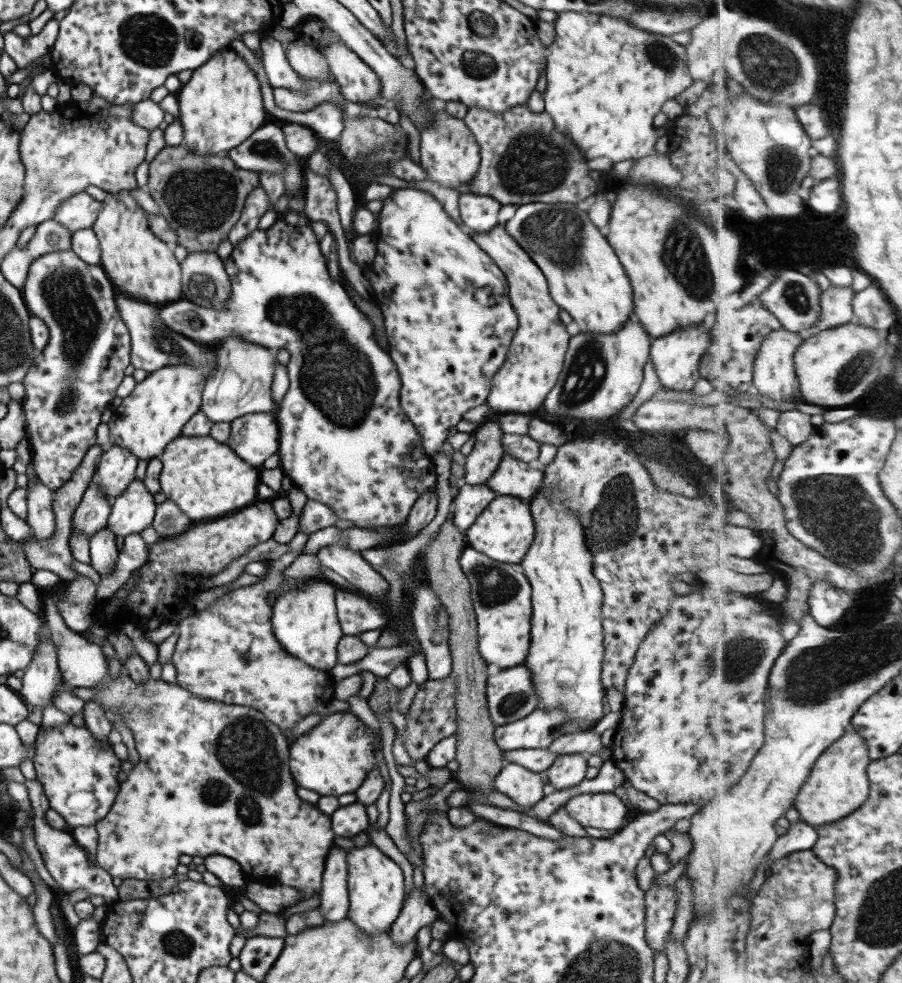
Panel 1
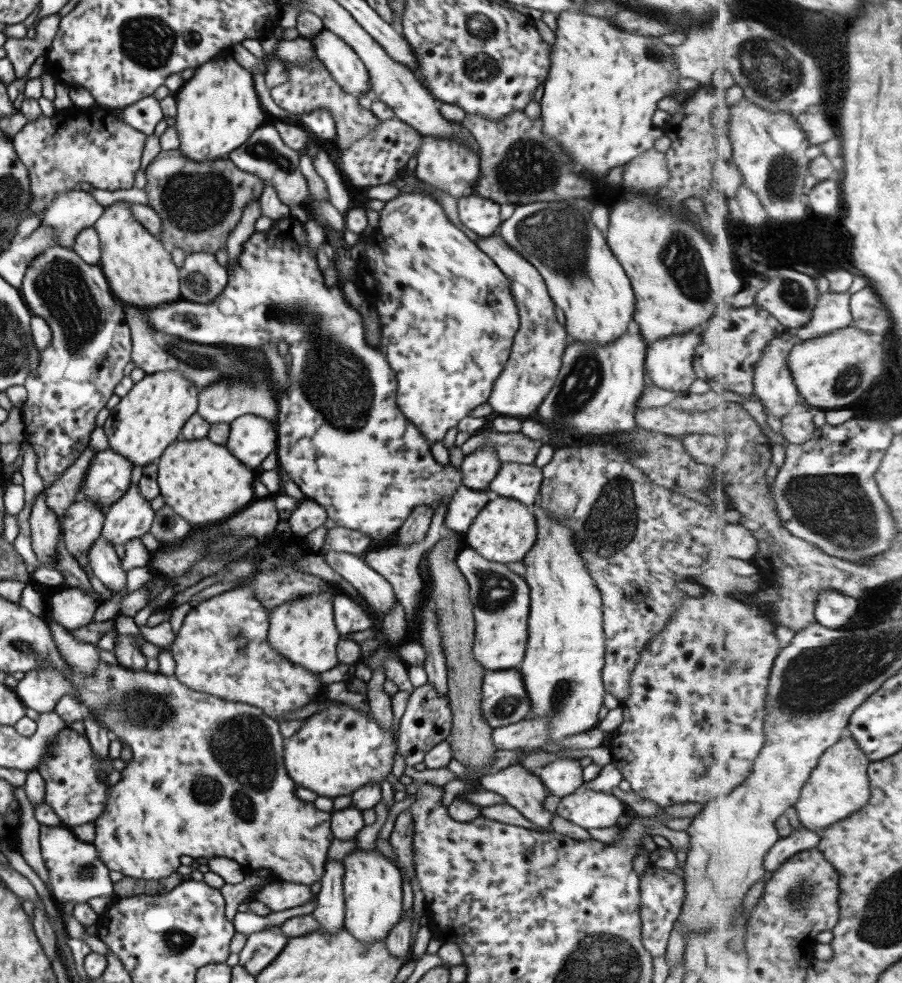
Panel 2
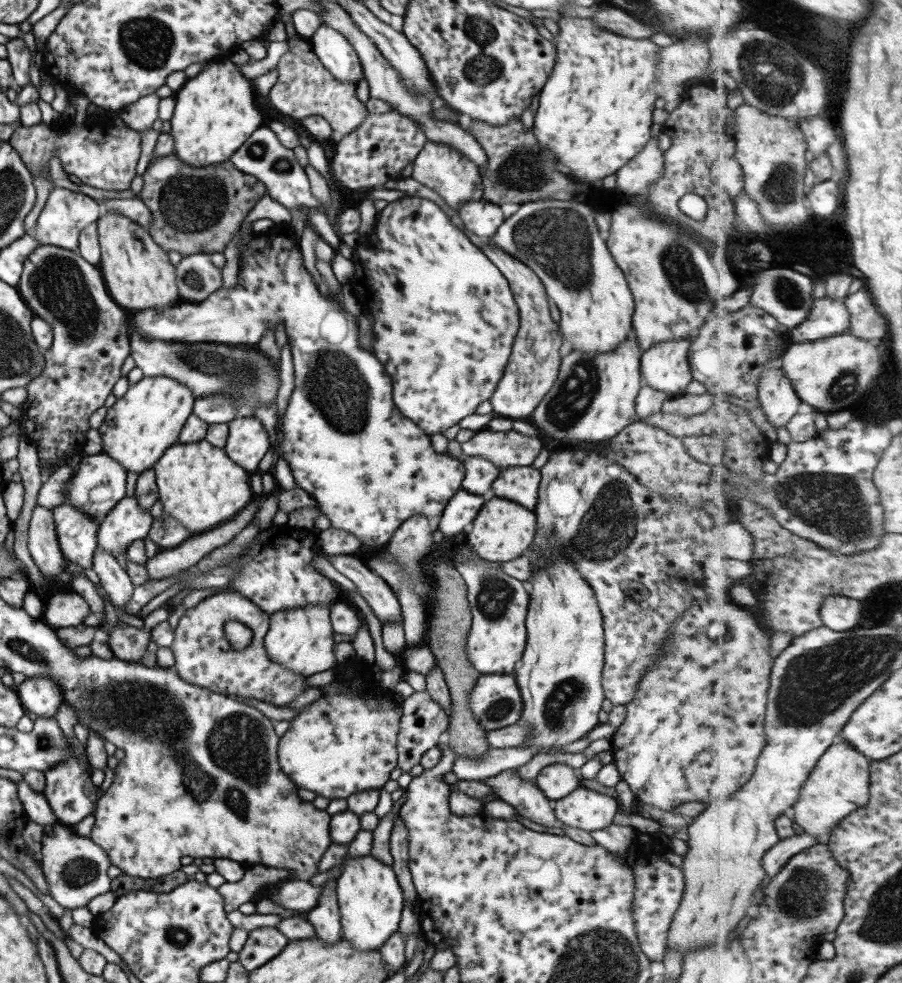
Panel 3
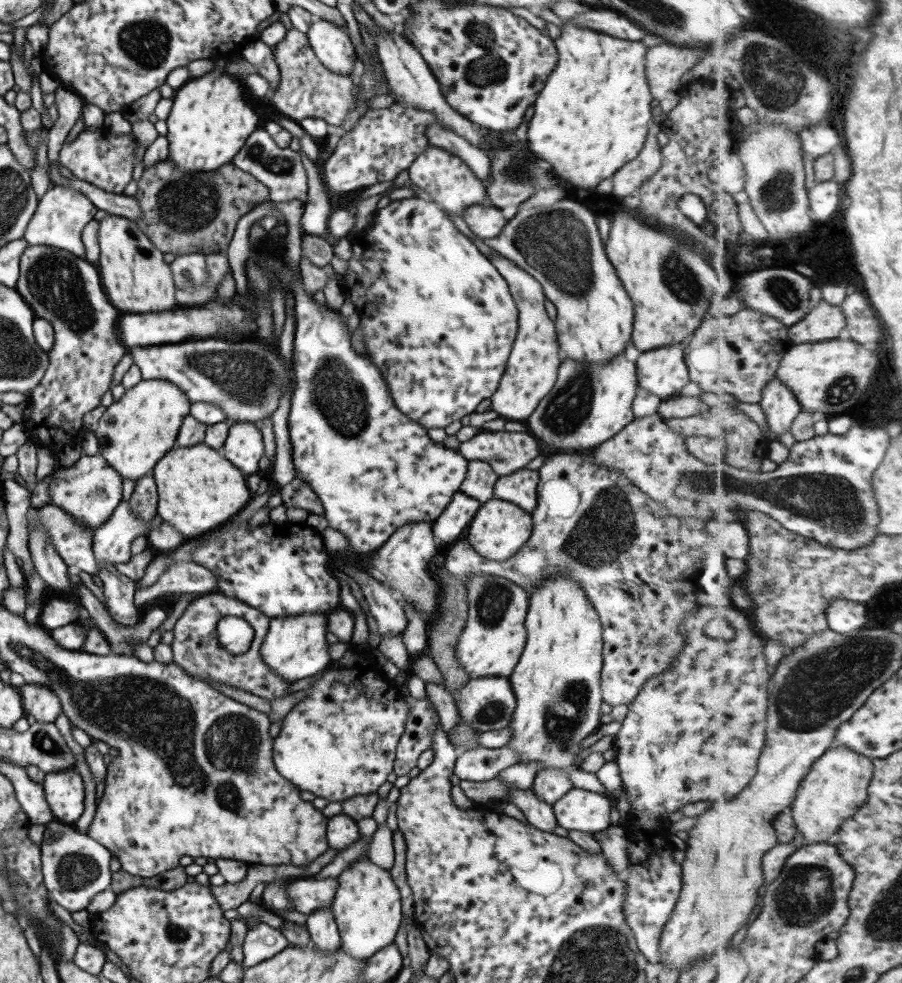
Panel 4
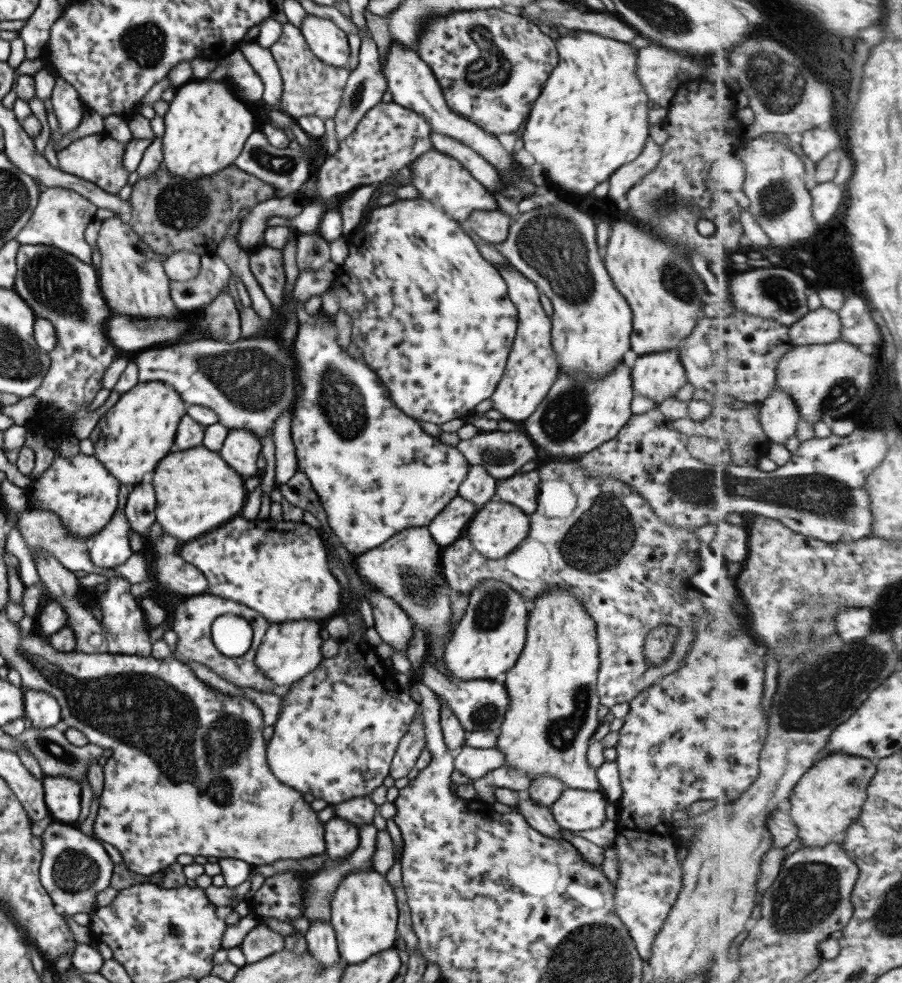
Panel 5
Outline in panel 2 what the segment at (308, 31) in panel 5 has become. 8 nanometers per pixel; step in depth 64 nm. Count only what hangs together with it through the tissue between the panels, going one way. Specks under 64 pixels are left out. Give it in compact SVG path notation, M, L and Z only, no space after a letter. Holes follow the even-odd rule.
M322 28L311 38L315 57L333 80L347 93L370 94L369 74L351 47L329 29Z

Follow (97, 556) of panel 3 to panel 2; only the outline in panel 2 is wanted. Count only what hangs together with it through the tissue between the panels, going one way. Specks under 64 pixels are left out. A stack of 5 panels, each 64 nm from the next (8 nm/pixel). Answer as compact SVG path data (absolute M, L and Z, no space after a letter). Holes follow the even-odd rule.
M103 536L95 538L95 542L89 546L87 550L87 558L89 568L92 570L92 574L101 581L101 584L112 594L115 592L123 592L125 590L125 571L121 569L119 550L109 542L103 540Z

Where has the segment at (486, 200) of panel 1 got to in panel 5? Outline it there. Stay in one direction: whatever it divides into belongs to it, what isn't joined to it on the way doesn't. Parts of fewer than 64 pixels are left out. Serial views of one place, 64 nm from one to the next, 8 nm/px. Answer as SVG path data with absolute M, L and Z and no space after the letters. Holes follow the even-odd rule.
M499 210L476 211L467 216L465 225L475 233L479 242L501 245L508 236L509 217Z

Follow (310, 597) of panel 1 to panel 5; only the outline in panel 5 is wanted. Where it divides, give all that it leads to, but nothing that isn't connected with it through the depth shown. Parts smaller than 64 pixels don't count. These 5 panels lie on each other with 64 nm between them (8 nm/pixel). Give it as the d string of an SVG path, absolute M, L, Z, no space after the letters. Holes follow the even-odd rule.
M291 620L287 623L268 624L263 640L254 655L255 667L274 686L287 686L314 671L323 660L320 654L322 640L319 632L323 622L319 620Z

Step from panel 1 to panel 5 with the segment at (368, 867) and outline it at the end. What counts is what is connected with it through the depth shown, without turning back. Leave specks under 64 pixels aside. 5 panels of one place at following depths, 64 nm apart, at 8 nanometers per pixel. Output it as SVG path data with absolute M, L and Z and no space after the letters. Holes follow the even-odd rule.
M371 868L349 872L347 876L339 878L331 896L329 923L337 942L339 958L349 965L355 965L393 947L397 917L397 900L383 874Z

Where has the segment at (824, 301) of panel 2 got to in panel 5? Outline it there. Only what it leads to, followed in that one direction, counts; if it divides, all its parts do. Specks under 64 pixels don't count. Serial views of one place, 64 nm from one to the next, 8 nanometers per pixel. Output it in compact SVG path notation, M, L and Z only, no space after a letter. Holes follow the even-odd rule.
M821 306L790 326L790 337L796 346L831 344L842 340L841 329L843 322L838 312Z

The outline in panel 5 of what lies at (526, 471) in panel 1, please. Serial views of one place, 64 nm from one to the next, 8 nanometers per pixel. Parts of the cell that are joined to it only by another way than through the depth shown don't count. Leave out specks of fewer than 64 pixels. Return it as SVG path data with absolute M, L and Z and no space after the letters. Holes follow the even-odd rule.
M537 468L497 480L494 499L504 501L530 515L536 509L536 492L539 484Z

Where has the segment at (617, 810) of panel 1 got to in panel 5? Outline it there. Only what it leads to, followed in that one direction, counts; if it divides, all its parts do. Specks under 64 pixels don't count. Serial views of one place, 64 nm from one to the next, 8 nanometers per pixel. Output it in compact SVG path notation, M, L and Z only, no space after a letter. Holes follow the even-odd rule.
M565 788L548 808L562 829L566 832L579 832L601 826L606 820L605 804L606 799L600 791Z

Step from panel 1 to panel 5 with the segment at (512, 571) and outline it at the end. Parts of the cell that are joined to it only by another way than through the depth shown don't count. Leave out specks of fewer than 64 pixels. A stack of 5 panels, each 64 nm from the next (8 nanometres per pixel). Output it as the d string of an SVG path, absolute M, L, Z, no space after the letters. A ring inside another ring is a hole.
M481 580L467 594L467 608L459 623L455 625L453 633L449 635L444 647L442 664L448 674L455 681L465 680L499 680L506 675L507 670L515 665L521 649L523 649L526 637L526 616L528 614L528 603L523 600L519 592L515 592L511 586L507 586L501 580Z

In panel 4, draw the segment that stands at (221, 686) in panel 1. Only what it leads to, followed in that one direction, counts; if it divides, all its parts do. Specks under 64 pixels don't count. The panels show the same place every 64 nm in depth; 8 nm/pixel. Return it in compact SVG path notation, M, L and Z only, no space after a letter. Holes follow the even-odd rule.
M217 592L196 596L192 599L181 613L172 628L170 649L172 650L172 663L196 680L212 679L223 685L233 687L265 700L276 699L286 696L285 689L291 683L285 683L270 672L270 668L263 665L259 657L261 641L268 629L269 618L261 614L249 604L243 604L231 596L223 596ZM223 616L235 616L247 621L252 628L252 641L247 652L238 656L229 655L220 648L217 640L217 621Z

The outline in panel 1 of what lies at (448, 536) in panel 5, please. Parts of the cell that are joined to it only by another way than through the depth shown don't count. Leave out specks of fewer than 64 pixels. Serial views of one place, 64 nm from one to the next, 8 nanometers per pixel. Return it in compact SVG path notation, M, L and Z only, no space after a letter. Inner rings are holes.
M461 483L451 503L451 522L462 532L467 530L475 517L495 498L495 492L485 484Z

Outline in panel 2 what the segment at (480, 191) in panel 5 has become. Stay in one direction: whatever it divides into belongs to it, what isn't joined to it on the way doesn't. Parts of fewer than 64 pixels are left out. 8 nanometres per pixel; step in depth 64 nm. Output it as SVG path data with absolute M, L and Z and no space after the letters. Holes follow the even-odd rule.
M422 136L415 160L417 166L415 166L414 176L420 182L437 188L455 201L476 195L474 188L479 179L479 159L471 148L463 146L461 142L451 138L439 138L439 136Z

